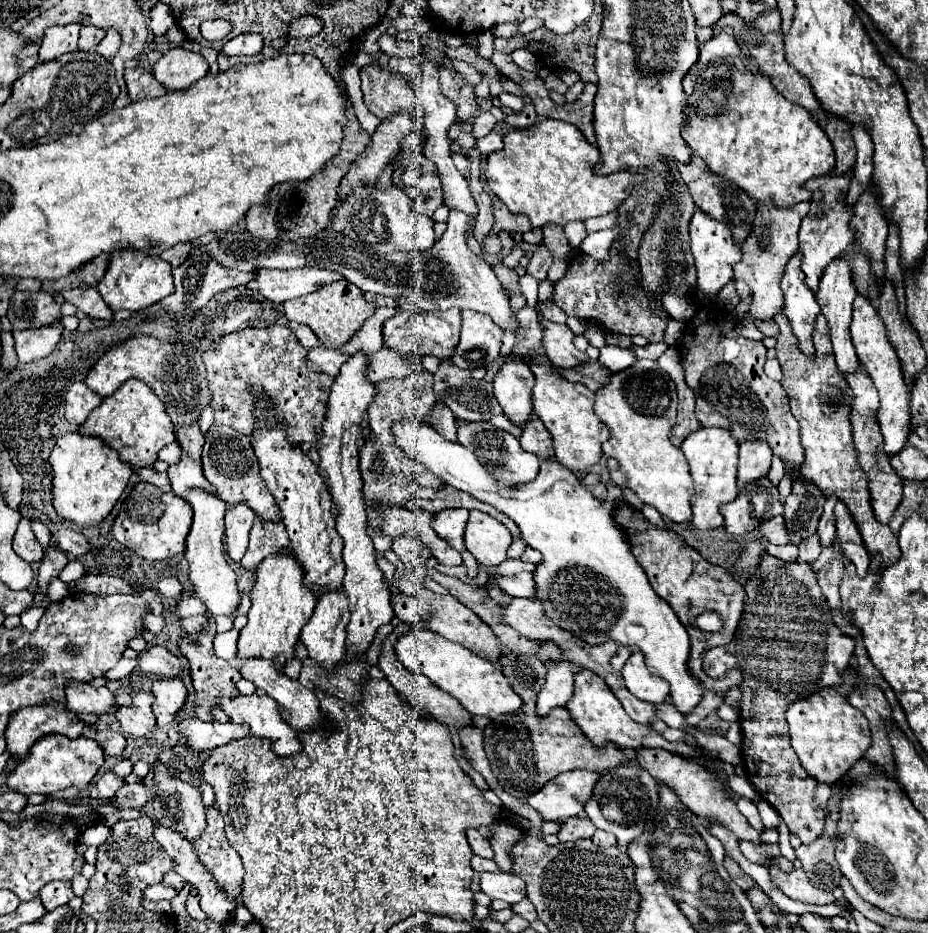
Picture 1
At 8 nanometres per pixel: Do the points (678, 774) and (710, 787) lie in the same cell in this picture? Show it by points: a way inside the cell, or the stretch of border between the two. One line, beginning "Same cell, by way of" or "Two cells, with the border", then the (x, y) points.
Same cell, by way of (694, 779)

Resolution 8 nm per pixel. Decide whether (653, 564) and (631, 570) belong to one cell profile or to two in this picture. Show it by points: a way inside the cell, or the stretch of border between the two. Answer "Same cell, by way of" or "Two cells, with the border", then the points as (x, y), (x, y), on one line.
Two cells, with the border (622, 532), (624, 532), (624, 536), (628, 539), (632, 554), (636, 557), (638, 564), (644, 569), (652, 588), (660, 598), (667, 602)

